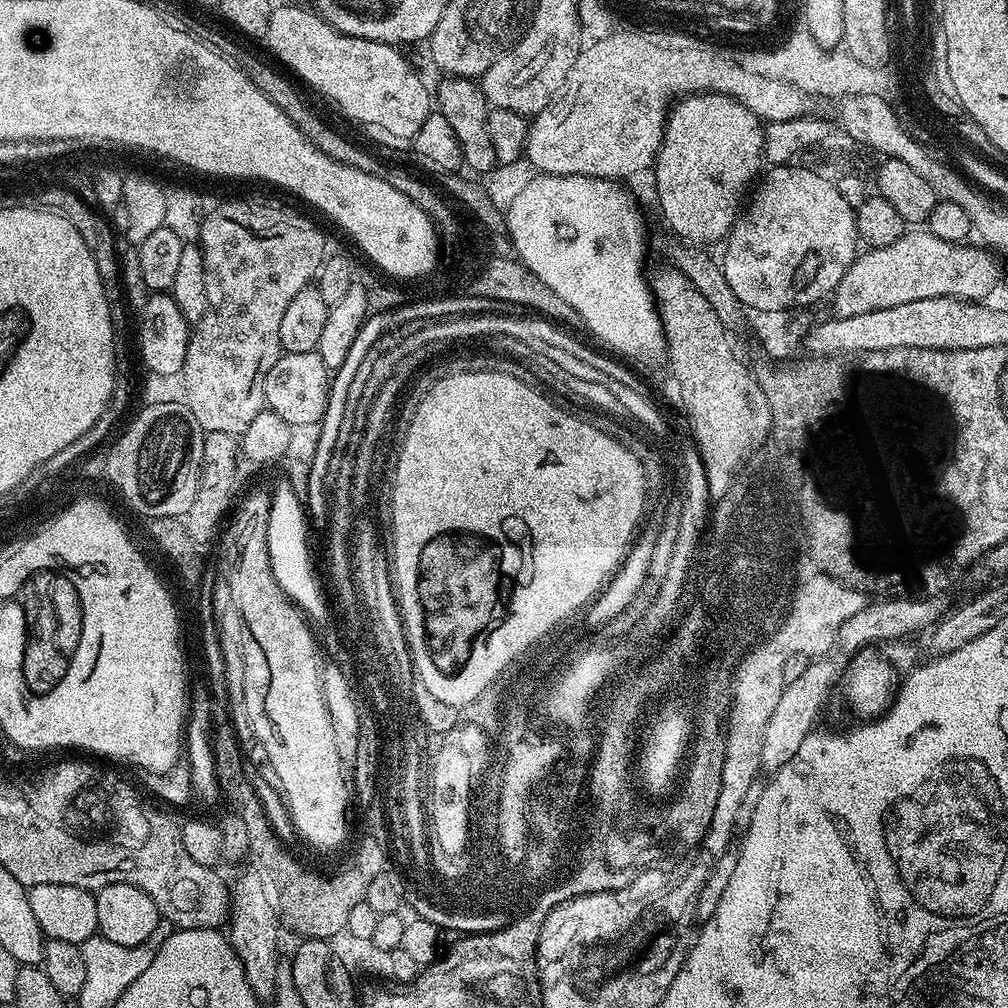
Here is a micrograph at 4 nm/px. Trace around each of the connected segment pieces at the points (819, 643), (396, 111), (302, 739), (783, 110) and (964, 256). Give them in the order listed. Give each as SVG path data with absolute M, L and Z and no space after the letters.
M808 576L800 580L803 589L797 592L799 600L796 600L794 608L791 608L792 614L781 627L767 637L763 647L759 651L753 652L752 656L747 657L744 667L738 666L738 674L732 672L730 676L731 689L731 707L727 711L726 717L726 735L725 742L725 761L722 762L721 790L718 793L718 800L715 803L713 817L710 818L710 830L707 831L707 848L703 852L712 852L712 846L730 846L733 843L732 834L737 833L734 824L736 821L737 809L741 806L741 801L745 798L746 790L749 789L750 782L761 771L760 754L762 752L762 738L766 732L766 724L770 721L770 716L777 707L779 698L782 697L785 684L782 680L782 668L786 663L786 658L795 652L804 652L807 654L828 654L832 651L832 643L837 643L840 635L840 628L862 610L866 603L865 593L859 592L857 588L846 586L842 581L825 578L814 578Z
M296 4L273 7L270 30L264 35L269 50L289 68L287 71L297 81L305 80L314 91L333 100L350 119L381 128L396 140L411 141L422 122L426 122L428 113L433 111L434 104L430 99L430 88L404 61L400 53L403 51L366 38L341 36L311 7L308 8L299 8Z
M258 516L258 524L256 530L250 538L250 556L248 560L240 562L240 570L230 570L228 573L232 575L231 596L236 596L236 604L240 604L240 612L244 612L244 620L248 620L248 624L244 624L244 628L248 628L248 644L244 644L244 656L248 656L248 712L252 712L252 720L250 726L253 727L255 740L266 748L266 754L270 756L270 760L274 764L281 779L279 791L282 793L287 803L288 812L292 816L293 824L299 835L316 848L332 848L339 849L346 838L344 834L344 784L340 784L340 768L336 768L336 747L334 746L334 729L330 727L330 714L326 710L326 702L322 698L322 682L320 681L321 661L316 661L318 652L312 646L310 638L310 630L308 629L309 621L304 613L293 603L292 599L287 596L274 578L274 572L270 564L270 551L267 549L267 522L270 516Z
M658 30L653 36L643 33L629 33L627 35L614 36L612 39L604 40L604 43L597 44L595 48L580 49L576 53L576 60L570 66L570 74L566 74L566 82L560 87L560 91L552 97L552 101L546 105L541 112L536 113L534 119L528 125L528 138L524 144L523 155L536 167L537 173L545 176L593 176L603 180L615 180L617 182L627 181L627 176L636 176L653 167L656 163L656 156L660 153L660 147L664 141L664 126L668 122L668 114L673 103L685 96L699 94L702 92L717 92L723 96L729 96L735 100L741 100L749 110L761 121L771 122L773 120L789 120L799 116L809 115L808 101L810 96L800 88L788 84L784 80L776 80L773 77L764 76L762 73L748 64L736 68L731 61L724 60L724 57L708 53L706 47L708 40L696 36L687 36L684 32L664 32Z
M908 230L903 234L900 234L900 243L895 244L892 248L886 248L884 251L873 252L871 255L865 252L864 260L856 257L856 261L853 262L846 270L846 274L842 274L842 282L838 282L835 292L830 297L830 303L837 317L852 316L858 314L869 313L872 310L882 310L883 307L899 306L904 302L915 302L922 298L938 298L939 296L952 296L954 299L967 300L980 302L985 299L984 295L995 286L1000 280L1000 264L995 260L993 253L989 251L987 247L977 246L978 248L971 248L971 243L961 242L958 244L951 244L946 242L942 238L938 238L934 233L927 230Z

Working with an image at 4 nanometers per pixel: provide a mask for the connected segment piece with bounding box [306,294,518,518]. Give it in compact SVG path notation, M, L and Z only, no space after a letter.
M439 294L433 300L416 300L405 302L400 307L389 308L387 311L373 311L368 319L364 321L362 330L358 330L358 338L354 338L354 346L350 346L350 350L346 353L346 362L342 362L340 369L331 373L330 383L328 386L328 405L324 411L324 417L320 420L321 436L318 438L317 449L310 458L312 464L308 468L308 496L306 494L306 508L313 516L327 517L330 512L330 496L326 491L326 470L330 465L331 452L335 448L335 440L338 438L339 427L342 423L343 412L346 410L346 396L349 389L350 381L353 380L353 375L356 373L356 367L360 364L361 357L367 352L368 346L376 340L377 333L381 330L393 329L396 324L401 324L404 320L410 320L415 316L430 316L430 317L458 317L465 315L484 314L494 315L500 313L502 315L515 316L518 309L515 304L501 304L499 300L491 300L485 296L475 294L465 294L462 296L448 296Z

